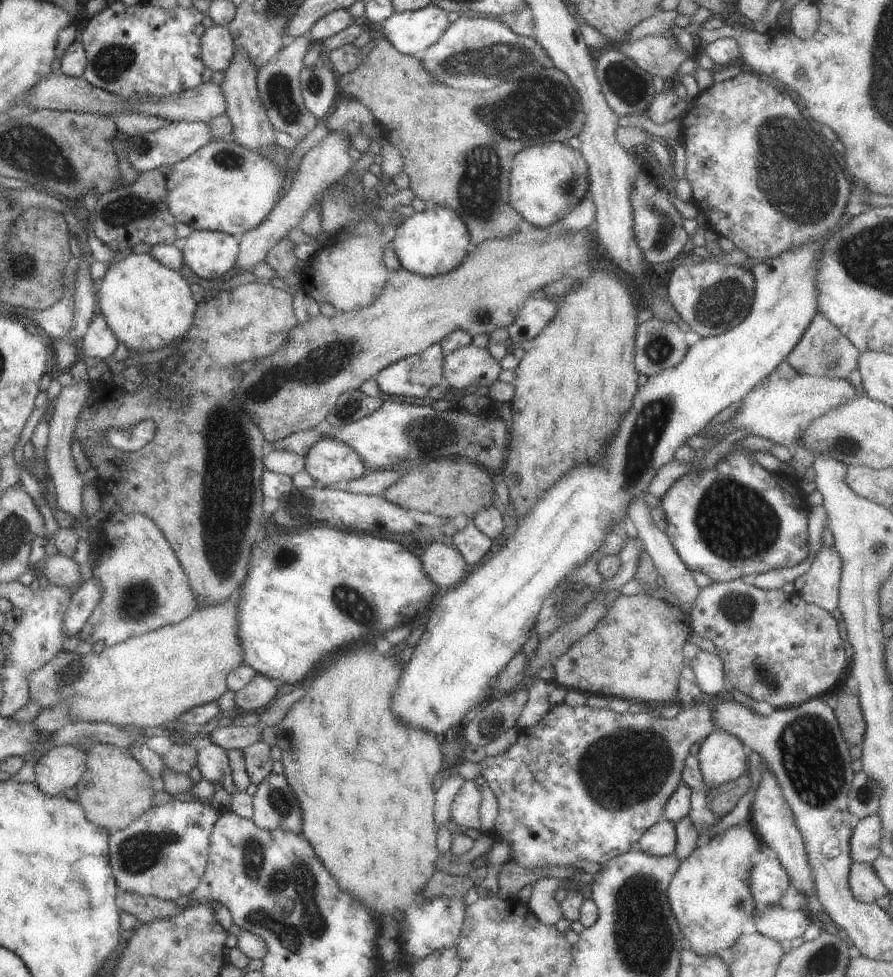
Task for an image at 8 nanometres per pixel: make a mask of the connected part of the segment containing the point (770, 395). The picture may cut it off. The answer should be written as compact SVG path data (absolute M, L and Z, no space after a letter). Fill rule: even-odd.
M773 372L764 384L755 386L740 400L736 414L726 421L726 424L716 424L711 429L714 433L718 433L722 426L730 426L732 430L744 430L748 434L768 438L793 450L800 442L804 430L812 424L812 420L830 412L832 408L838 408L846 400L864 394L862 389L856 394L856 386L848 379L798 375L792 380L787 380L781 379Z

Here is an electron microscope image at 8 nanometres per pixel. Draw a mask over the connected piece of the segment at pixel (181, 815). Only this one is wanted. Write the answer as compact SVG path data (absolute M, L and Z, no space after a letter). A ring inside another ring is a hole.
M202 778L183 800L156 805L110 835L109 863L120 891L175 901L198 886L207 866L212 828L219 816L212 807L214 790L212 782Z

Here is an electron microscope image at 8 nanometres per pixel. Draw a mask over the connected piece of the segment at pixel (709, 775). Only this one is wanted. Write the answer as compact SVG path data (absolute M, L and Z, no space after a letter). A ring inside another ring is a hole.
M716 729L700 743L697 759L703 789L718 788L748 771L751 749L742 744L734 734Z

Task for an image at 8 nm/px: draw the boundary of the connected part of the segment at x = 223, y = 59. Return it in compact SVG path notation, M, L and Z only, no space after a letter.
M213 24L206 28L200 39L200 58L213 72L224 72L237 50L227 26Z

